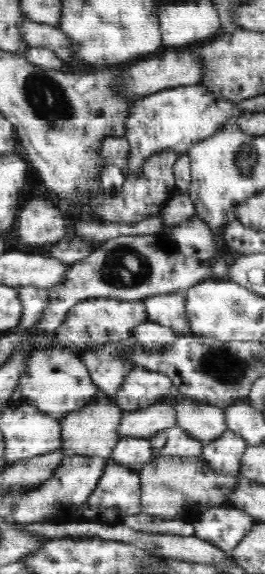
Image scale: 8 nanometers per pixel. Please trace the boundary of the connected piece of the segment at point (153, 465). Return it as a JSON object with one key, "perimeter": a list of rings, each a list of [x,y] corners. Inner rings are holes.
{"perimeter":[[[201,455],[153,457],[139,471],[142,513],[167,519],[192,521],[206,509],[221,506],[237,489],[239,475],[215,473]]]}

